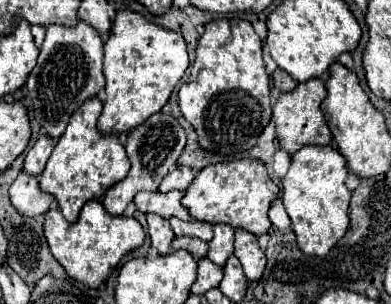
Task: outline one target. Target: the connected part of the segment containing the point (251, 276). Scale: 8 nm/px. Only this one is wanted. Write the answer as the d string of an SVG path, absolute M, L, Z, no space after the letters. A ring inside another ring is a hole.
M236 230L236 240L234 240L234 256L238 256L248 282L258 282L264 274L264 266L266 266L266 256L258 246L258 238L254 238L254 234L244 232L244 230Z

